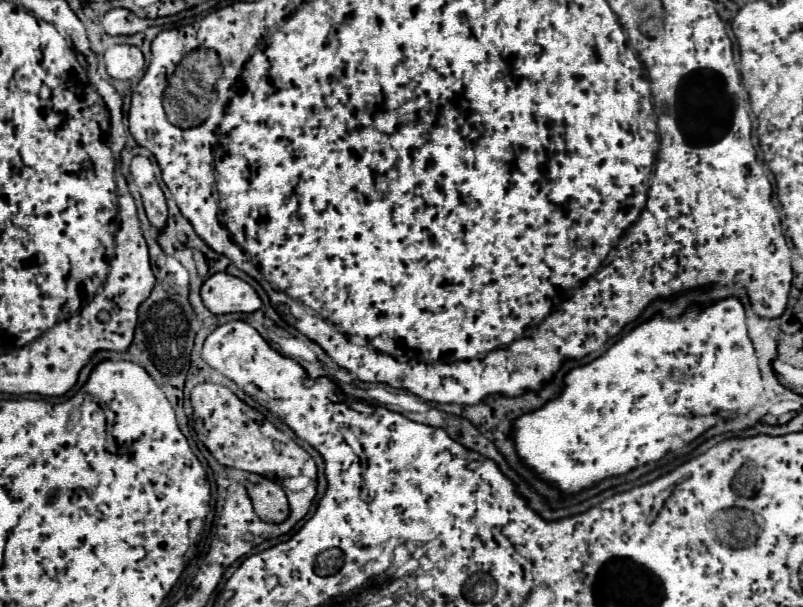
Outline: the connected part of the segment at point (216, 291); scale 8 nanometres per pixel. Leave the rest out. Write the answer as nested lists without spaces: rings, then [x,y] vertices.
[[[226,272],[212,274],[200,290],[204,306],[212,314],[230,314],[230,312],[254,312],[262,306],[262,300],[250,284],[230,276]]]

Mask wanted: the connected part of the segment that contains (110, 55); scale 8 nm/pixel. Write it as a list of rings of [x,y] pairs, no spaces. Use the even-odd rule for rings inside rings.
[[[112,46],[106,52],[106,70],[114,80],[130,80],[144,68],[144,56],[136,46]]]

